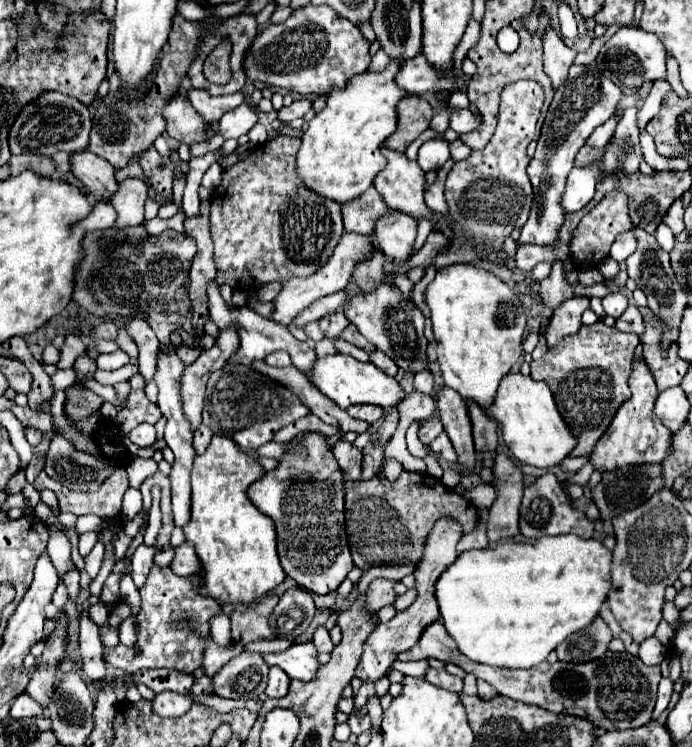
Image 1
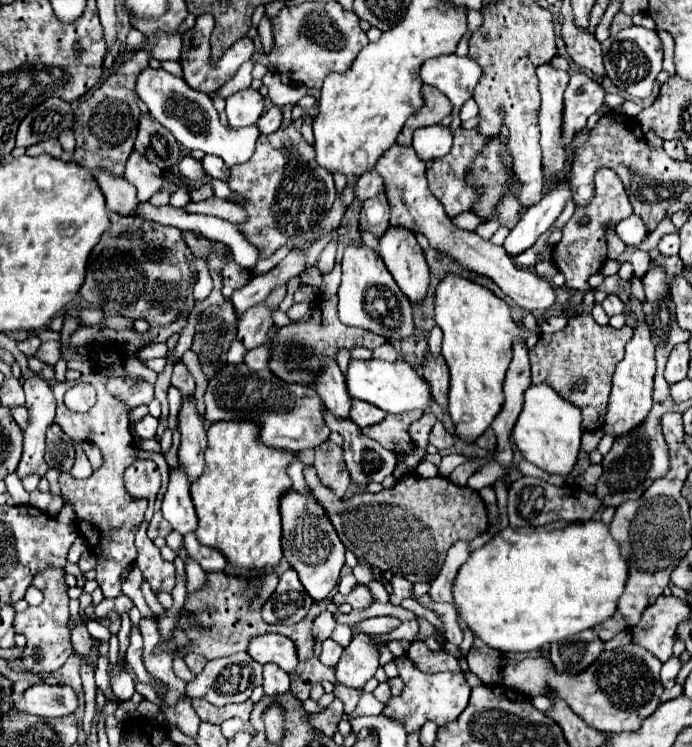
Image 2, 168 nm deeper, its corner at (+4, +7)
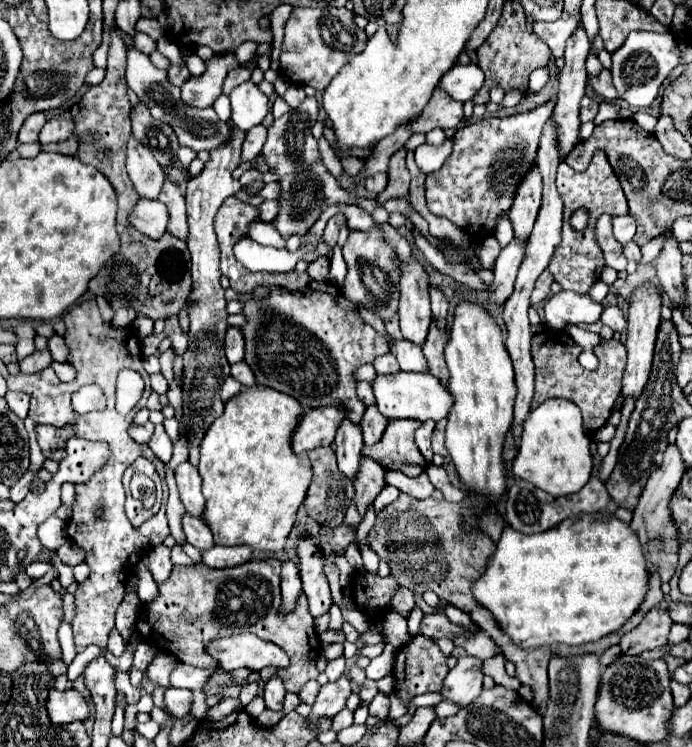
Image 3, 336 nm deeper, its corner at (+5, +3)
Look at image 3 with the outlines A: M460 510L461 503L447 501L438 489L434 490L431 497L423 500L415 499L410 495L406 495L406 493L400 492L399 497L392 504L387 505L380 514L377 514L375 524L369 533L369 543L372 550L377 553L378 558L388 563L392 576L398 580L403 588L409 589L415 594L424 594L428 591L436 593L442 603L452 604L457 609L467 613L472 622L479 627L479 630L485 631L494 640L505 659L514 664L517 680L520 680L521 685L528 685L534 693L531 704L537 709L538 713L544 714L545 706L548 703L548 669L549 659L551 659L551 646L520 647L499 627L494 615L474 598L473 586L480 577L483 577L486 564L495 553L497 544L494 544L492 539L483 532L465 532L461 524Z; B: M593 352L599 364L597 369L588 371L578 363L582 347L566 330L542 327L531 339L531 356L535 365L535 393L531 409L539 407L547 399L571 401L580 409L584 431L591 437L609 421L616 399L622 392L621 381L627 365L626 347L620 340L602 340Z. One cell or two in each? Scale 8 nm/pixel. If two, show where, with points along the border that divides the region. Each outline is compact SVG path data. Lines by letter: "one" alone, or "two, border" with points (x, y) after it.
A: one
B: one

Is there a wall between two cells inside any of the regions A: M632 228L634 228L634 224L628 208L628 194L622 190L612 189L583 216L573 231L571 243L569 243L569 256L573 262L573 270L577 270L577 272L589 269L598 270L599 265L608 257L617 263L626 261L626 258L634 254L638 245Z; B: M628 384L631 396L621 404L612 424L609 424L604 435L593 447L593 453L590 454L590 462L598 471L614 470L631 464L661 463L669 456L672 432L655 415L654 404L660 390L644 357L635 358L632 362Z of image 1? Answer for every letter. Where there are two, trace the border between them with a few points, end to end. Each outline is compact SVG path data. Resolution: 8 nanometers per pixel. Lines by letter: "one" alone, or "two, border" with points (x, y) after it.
A: two, border (631, 230), (623, 231), (612, 242), (609, 248), (610, 256)
B: one

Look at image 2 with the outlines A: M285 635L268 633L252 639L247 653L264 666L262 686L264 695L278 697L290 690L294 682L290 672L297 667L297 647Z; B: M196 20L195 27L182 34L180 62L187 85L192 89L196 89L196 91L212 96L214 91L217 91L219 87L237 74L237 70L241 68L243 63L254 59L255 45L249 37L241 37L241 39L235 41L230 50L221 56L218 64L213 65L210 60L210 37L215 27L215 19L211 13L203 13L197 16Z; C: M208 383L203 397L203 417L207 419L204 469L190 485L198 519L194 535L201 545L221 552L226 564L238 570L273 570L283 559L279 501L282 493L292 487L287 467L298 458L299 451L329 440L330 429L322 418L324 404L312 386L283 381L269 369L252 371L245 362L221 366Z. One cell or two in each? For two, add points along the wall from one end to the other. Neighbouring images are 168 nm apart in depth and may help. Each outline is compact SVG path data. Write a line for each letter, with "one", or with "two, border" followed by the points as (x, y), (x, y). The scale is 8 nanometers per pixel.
A: two, border (263, 665), (267, 662), (273, 662), (289, 674)
B: one
C: two, border (207, 425), (219, 420), (249, 422), (254, 426), (257, 439), (262, 444), (296, 453)

